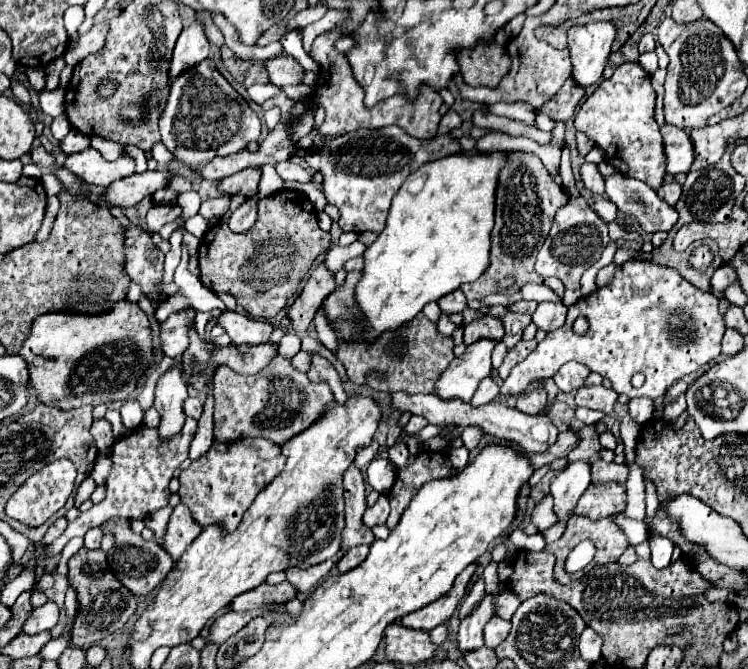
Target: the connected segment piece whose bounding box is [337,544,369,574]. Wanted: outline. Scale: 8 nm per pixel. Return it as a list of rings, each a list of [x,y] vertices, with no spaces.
[[[363,544],[363,546],[355,546],[355,548],[351,548],[343,558],[341,558],[341,562],[337,564],[337,570],[343,574],[343,572],[349,572],[349,570],[353,570],[355,566],[359,566],[365,558],[367,558],[367,554],[369,554],[369,546],[367,544]]]

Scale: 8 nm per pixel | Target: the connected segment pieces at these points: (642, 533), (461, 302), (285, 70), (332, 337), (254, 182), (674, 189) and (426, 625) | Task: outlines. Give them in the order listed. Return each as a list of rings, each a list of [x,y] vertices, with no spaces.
[[[613,514],[611,520],[613,520],[621,530],[627,532],[627,538],[629,538],[629,542],[631,542],[633,546],[635,546],[635,544],[641,544],[641,542],[645,542],[645,540],[649,538],[647,528],[645,528],[645,522],[627,518],[625,514]]]
[[[453,290],[451,294],[437,300],[437,304],[439,304],[443,314],[453,314],[453,312],[467,310],[467,298],[465,298],[465,294],[461,290]]]
[[[277,54],[265,62],[265,70],[273,82],[287,82],[287,84],[301,84],[303,70],[299,62],[289,54]]]
[[[323,309],[318,310],[314,317],[318,339],[332,354],[335,354],[337,350],[337,336],[327,322]]]
[[[249,168],[247,174],[245,170],[239,174],[233,174],[225,180],[221,180],[221,190],[223,194],[241,194],[241,196],[255,196],[257,186],[259,186],[261,170],[259,168]]]
[[[671,182],[671,184],[661,186],[661,188],[657,190],[657,194],[659,194],[659,198],[665,200],[669,206],[675,206],[677,200],[679,200],[679,196],[681,196],[681,186],[679,186],[677,182]]]
[[[477,564],[467,566],[467,568],[463,570],[463,574],[457,576],[451,590],[449,590],[443,598],[427,604],[423,610],[415,610],[415,612],[403,616],[403,618],[399,620],[399,624],[405,626],[405,628],[413,628],[413,630],[433,630],[435,626],[445,624],[445,622],[453,616],[459,600],[465,596],[467,582],[469,582],[469,578],[473,576],[475,568],[477,568]]]

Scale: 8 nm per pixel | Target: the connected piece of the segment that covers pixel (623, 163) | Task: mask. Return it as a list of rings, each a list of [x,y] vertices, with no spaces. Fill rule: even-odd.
[[[627,62],[619,66],[609,80],[603,80],[585,100],[575,116],[575,128],[605,150],[605,162],[615,166],[621,174],[637,178],[657,190],[665,176],[665,152],[653,112],[655,90],[651,86],[651,76],[637,62]]]

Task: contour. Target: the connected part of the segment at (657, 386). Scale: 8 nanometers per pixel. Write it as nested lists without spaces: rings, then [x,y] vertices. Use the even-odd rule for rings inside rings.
[[[625,262],[617,266],[615,276],[607,286],[597,288],[587,298],[575,302],[575,306],[569,306],[567,322],[561,328],[547,332],[547,338],[539,342],[537,348],[511,370],[507,380],[501,384],[501,394],[521,394],[529,382],[539,378],[551,378],[565,362],[575,360],[585,364],[591,372],[609,378],[617,394],[625,394],[629,398],[637,398],[637,396],[657,398],[665,394],[683,376],[715,360],[721,352],[723,334],[725,334],[725,322],[723,316],[719,314],[719,300],[713,294],[695,288],[691,282],[679,276],[675,268],[659,266],[653,262]],[[577,316],[585,316],[589,322],[589,328],[583,334],[577,334],[573,330],[573,322]],[[637,372],[645,376],[645,384],[641,388],[631,386],[631,378]]]

